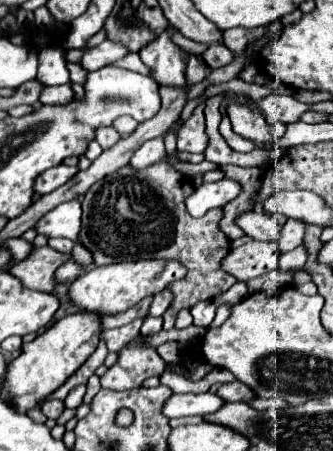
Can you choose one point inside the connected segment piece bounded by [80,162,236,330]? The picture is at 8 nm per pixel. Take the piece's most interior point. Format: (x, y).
(132, 214)

